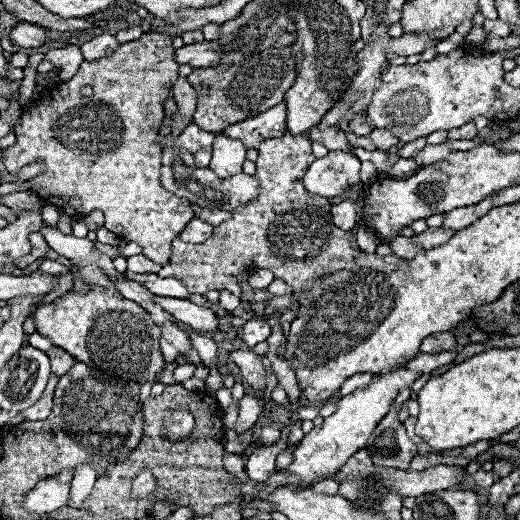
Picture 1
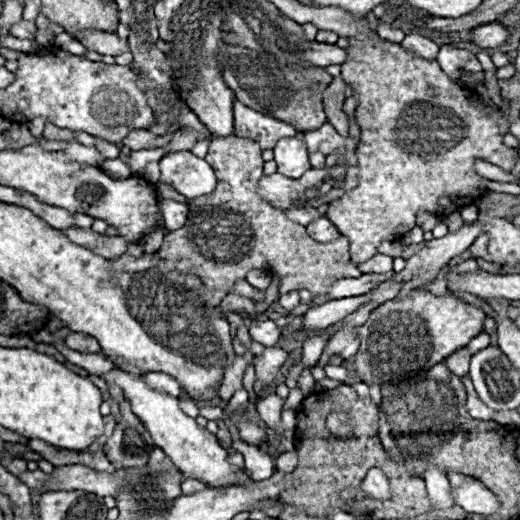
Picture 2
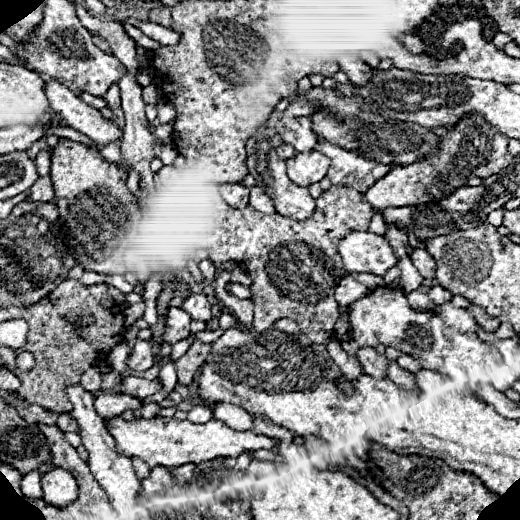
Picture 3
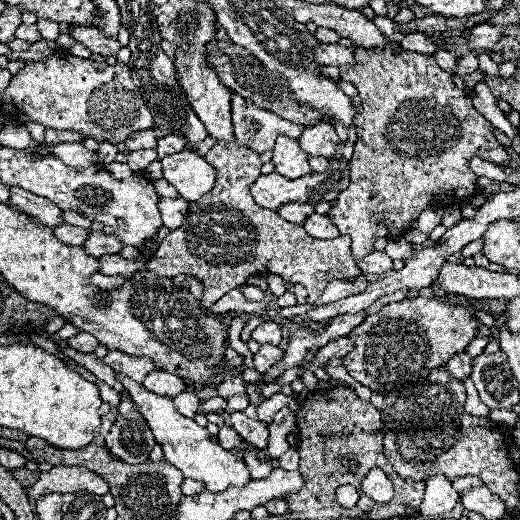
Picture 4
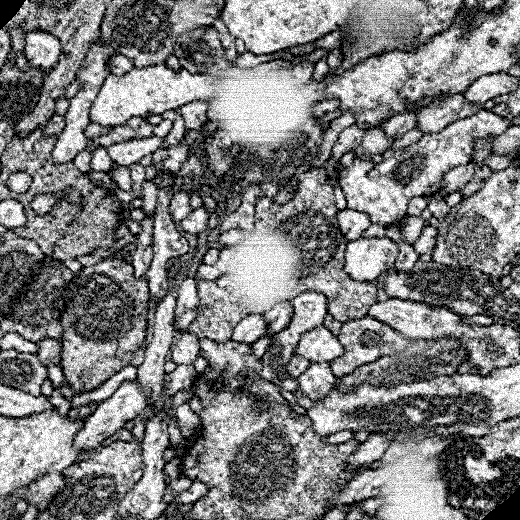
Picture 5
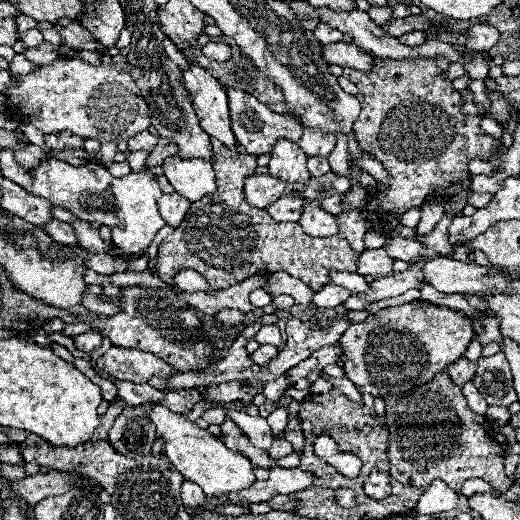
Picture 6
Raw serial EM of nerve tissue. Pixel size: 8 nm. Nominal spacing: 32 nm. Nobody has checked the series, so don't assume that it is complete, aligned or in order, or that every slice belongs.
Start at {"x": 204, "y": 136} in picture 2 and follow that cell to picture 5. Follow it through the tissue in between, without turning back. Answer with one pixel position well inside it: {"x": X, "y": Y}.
{"x": 406, "y": 259}

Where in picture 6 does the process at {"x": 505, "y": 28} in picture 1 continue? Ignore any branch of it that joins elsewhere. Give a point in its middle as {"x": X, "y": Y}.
{"x": 33, "y": 38}

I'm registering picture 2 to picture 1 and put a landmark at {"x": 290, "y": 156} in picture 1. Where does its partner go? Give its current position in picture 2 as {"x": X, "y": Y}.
{"x": 229, "y": 156}

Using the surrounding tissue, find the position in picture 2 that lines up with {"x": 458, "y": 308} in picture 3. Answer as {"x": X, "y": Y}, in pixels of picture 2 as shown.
{"x": 85, "y": 146}

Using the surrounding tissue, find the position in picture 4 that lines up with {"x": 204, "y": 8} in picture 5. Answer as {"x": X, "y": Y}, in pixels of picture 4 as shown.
{"x": 95, "y": 459}

